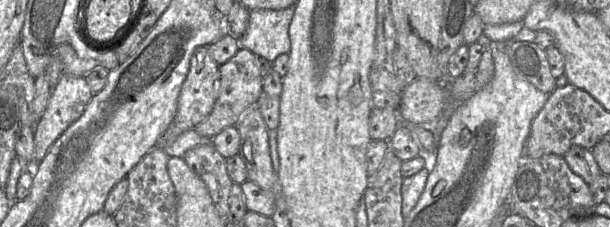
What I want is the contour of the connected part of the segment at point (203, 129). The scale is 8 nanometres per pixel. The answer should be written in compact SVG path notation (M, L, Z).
M240 46L231 59L219 66L219 72L219 90L213 109L204 121L193 128L204 138L213 138L224 128L236 126L244 110L249 106L257 105L263 92L263 77L257 65L257 56L247 48Z

